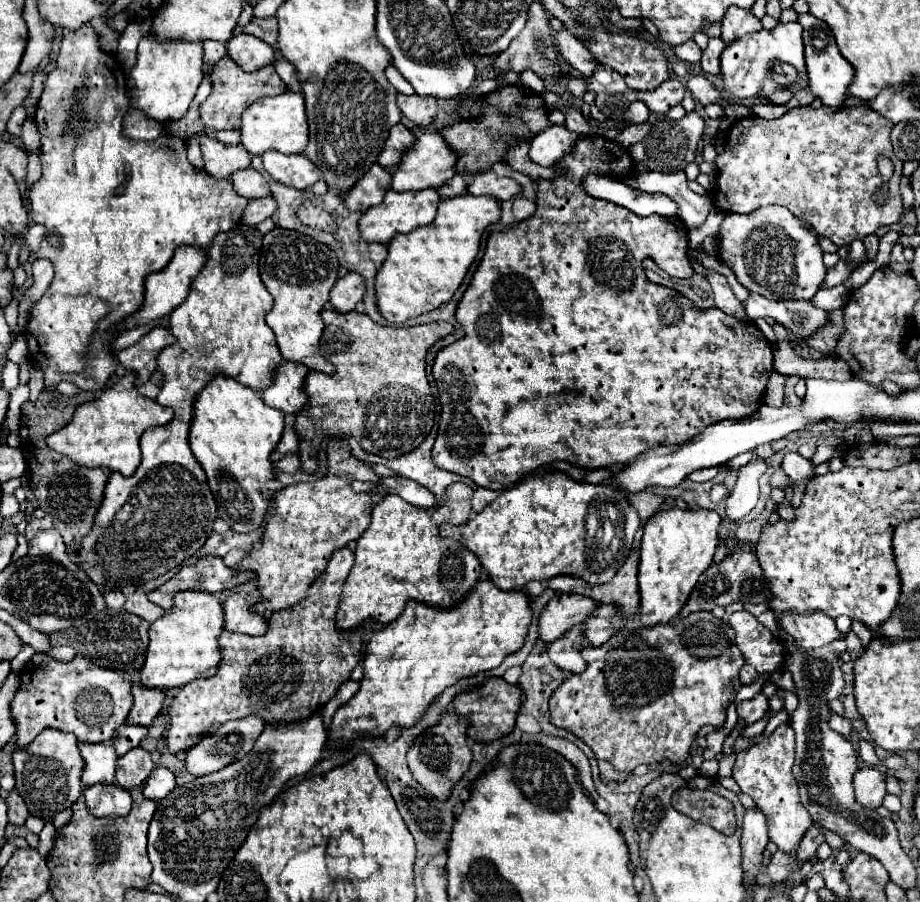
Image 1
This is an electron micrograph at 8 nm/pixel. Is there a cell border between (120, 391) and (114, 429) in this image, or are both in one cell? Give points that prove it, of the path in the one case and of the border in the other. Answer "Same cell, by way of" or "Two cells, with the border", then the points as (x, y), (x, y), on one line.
Same cell, by way of (106, 408)

